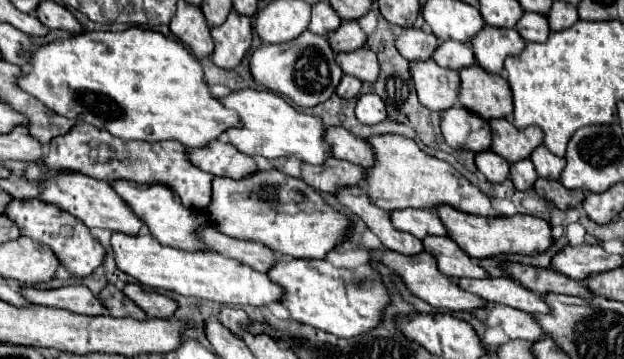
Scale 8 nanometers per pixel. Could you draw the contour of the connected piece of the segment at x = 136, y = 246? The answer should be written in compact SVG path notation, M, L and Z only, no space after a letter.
M114 232L110 244L116 258L116 266L122 272L136 278L142 286L154 290L158 288L172 290L182 296L196 296L198 300L212 300L226 306L230 304L264 306L270 302L278 302L282 298L282 288L278 288L278 284L274 284L266 274L216 252L206 252L206 250L188 252L180 248L162 246L150 234L128 236L122 232Z

